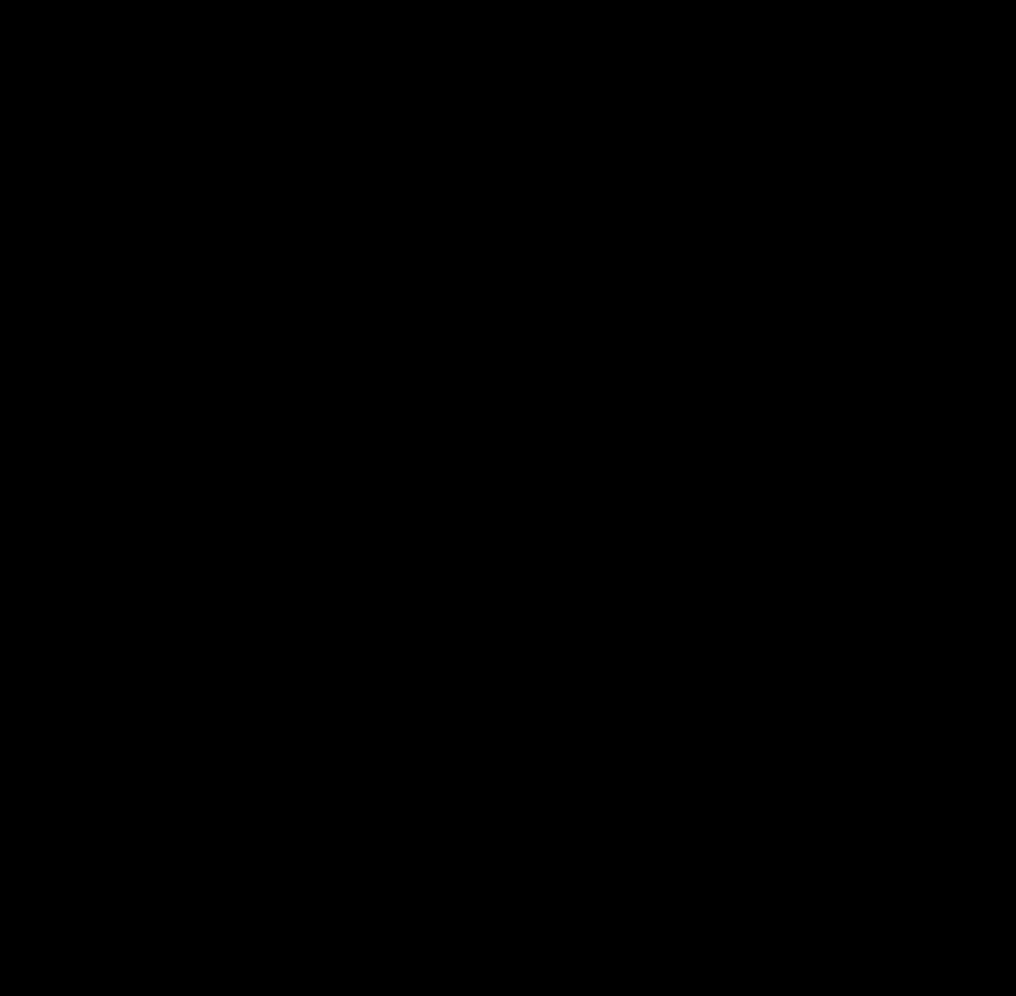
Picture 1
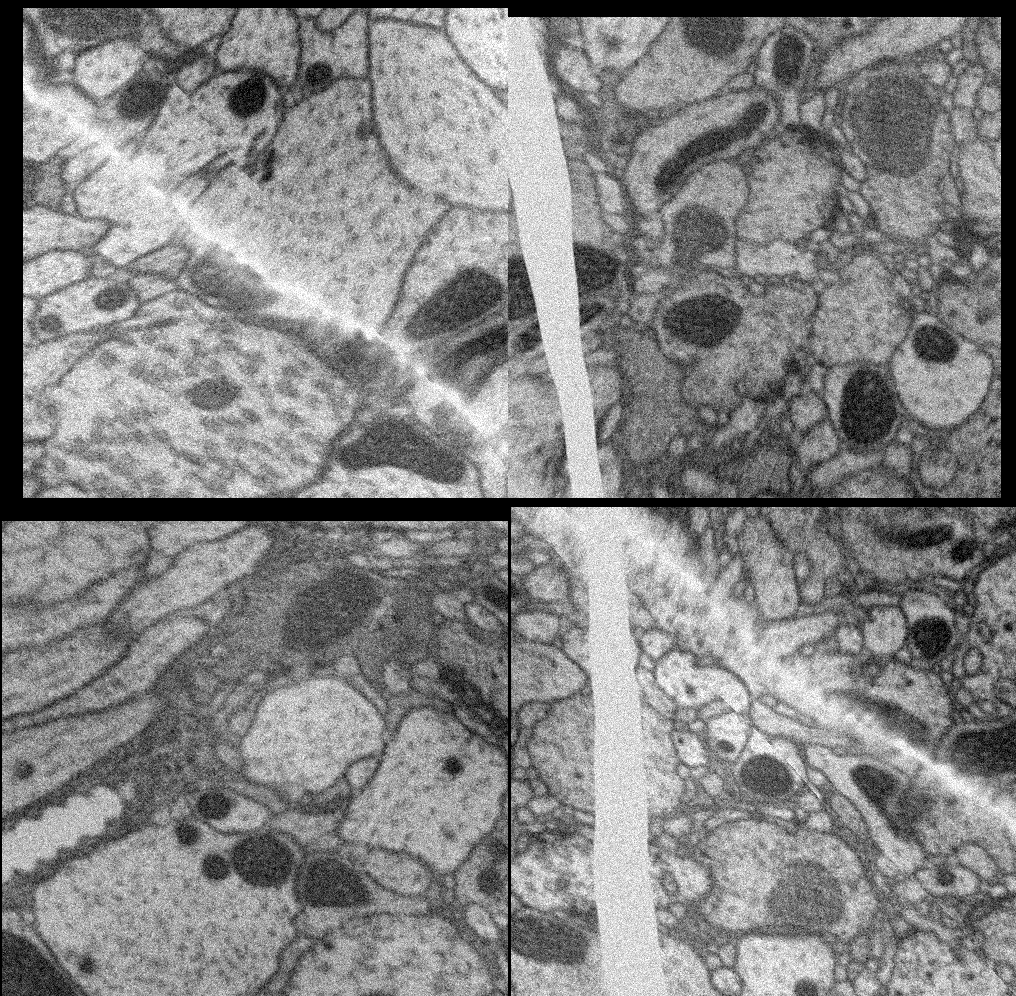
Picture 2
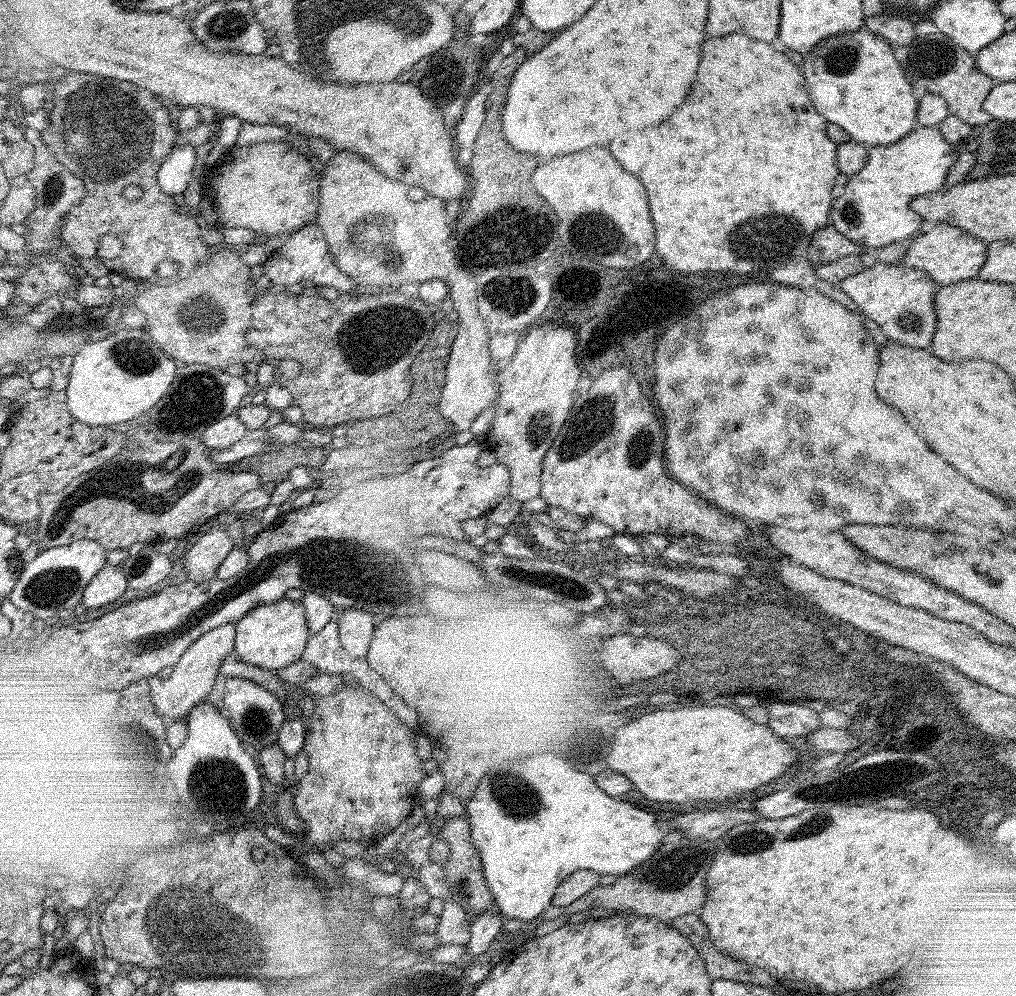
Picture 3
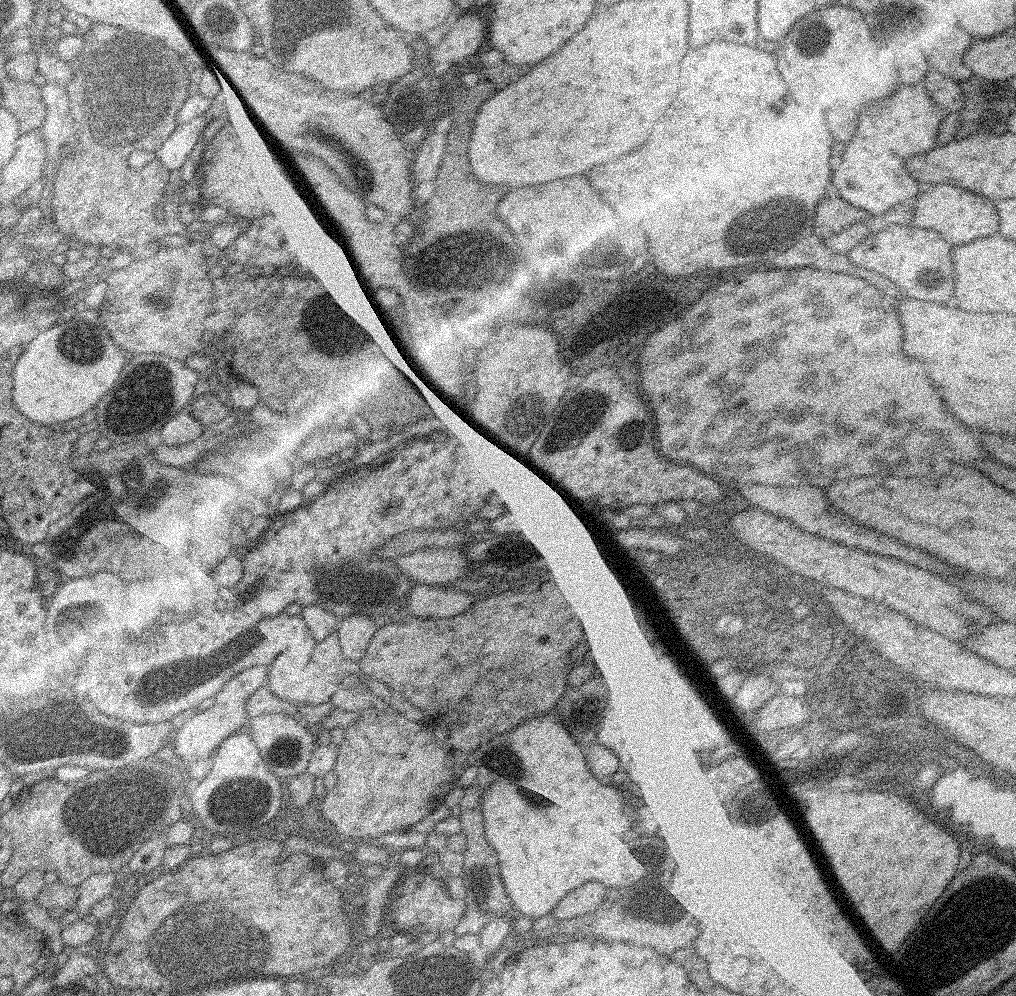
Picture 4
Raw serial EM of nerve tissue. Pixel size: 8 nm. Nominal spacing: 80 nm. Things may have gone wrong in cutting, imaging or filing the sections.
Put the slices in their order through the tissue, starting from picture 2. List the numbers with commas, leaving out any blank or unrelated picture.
2, 4, 3

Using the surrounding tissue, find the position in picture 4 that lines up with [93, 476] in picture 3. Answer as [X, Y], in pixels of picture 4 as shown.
[93, 500]

